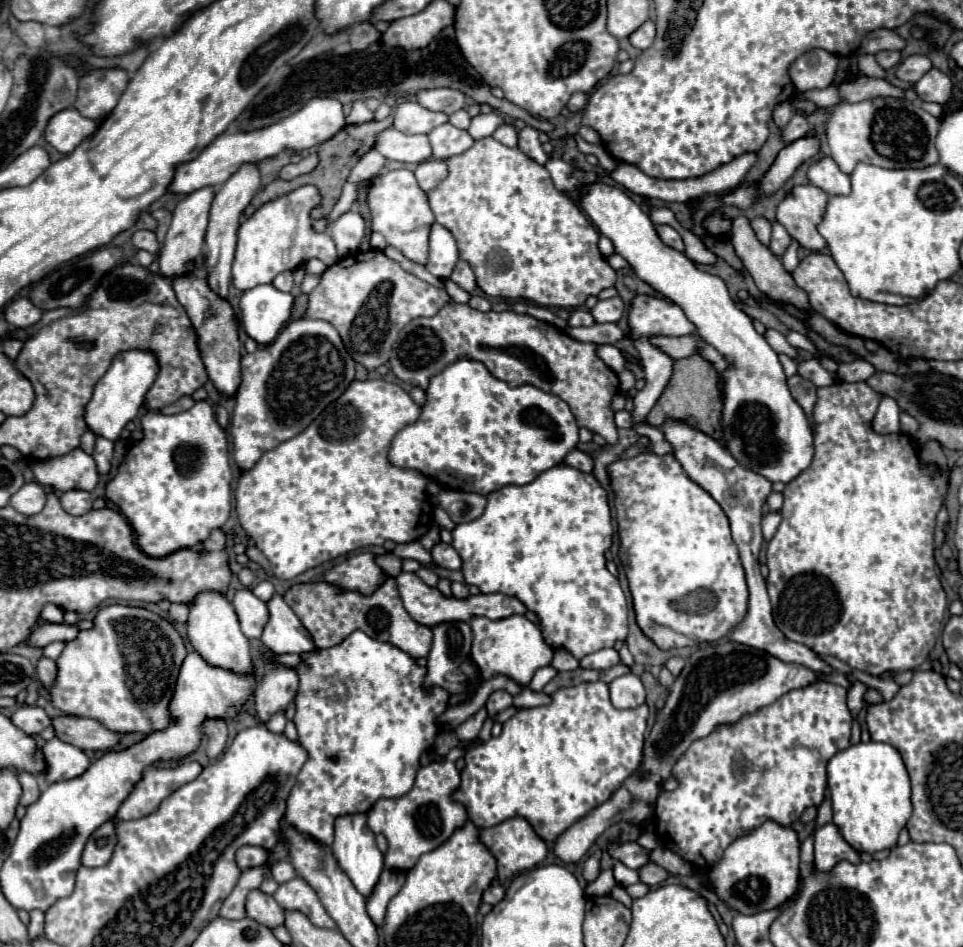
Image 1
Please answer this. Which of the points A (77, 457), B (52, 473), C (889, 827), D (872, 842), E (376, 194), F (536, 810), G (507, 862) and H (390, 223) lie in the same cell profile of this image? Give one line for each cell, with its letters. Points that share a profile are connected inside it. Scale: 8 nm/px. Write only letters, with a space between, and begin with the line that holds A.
A B
C D
E H
F
G

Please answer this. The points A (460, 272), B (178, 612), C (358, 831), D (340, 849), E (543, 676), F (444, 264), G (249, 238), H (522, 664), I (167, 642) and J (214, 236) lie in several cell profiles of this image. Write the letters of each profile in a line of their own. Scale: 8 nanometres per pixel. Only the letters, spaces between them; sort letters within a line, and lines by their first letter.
A
B
C D
E
F
G
H
I
J

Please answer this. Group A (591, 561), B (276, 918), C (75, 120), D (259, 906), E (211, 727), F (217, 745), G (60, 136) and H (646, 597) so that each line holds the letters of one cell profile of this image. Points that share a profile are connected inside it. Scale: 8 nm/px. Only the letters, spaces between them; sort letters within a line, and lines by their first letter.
A
B D
C G
E F
H

